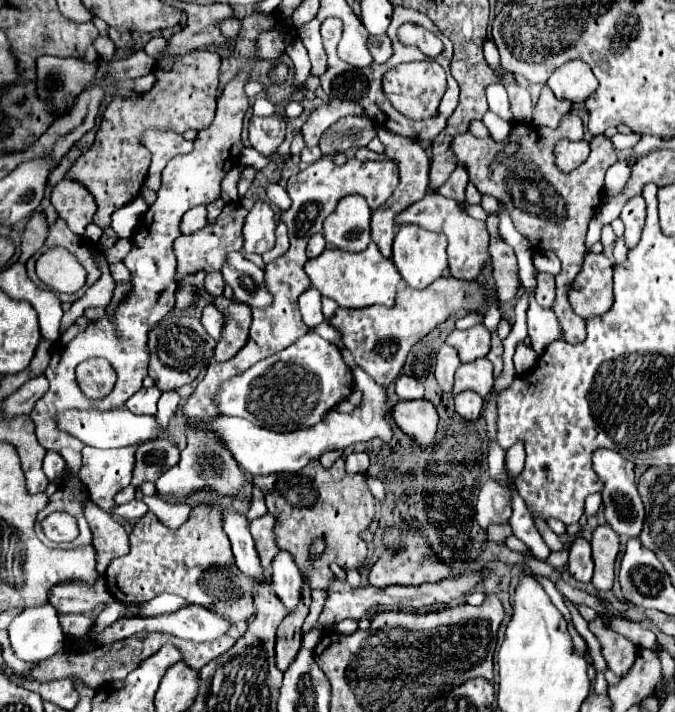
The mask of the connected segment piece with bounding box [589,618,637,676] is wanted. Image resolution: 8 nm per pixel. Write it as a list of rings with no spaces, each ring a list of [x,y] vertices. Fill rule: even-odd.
[[[601,618],[589,622],[589,630],[597,636],[597,640],[601,642],[601,652],[603,658],[607,662],[607,666],[617,674],[617,676],[625,676],[629,672],[629,668],[633,666],[635,658],[637,658],[637,648],[623,636],[619,636],[613,630],[607,630],[601,622]]]

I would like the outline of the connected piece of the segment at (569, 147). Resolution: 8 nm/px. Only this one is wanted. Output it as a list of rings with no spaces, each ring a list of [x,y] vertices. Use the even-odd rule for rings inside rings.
[[[561,138],[555,146],[555,166],[561,168],[561,172],[575,170],[581,166],[589,156],[589,142],[571,142]]]

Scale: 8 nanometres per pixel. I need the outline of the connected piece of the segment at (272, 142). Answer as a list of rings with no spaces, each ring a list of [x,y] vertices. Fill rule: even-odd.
[[[277,114],[267,116],[267,118],[259,118],[253,116],[249,122],[249,142],[251,146],[263,154],[263,156],[273,156],[277,154],[279,144],[285,138],[285,120]]]

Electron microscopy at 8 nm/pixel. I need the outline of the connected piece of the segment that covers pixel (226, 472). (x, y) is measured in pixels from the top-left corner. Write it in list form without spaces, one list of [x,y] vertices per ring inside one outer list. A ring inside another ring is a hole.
[[[189,434],[187,446],[181,452],[181,460],[171,470],[161,474],[155,484],[157,484],[159,496],[181,502],[189,498],[193,492],[203,490],[203,488],[211,488],[219,492],[219,496],[237,496],[243,492],[247,480],[241,466],[233,462],[233,454],[229,454],[229,450],[221,446],[221,442],[215,442],[211,434]]]

